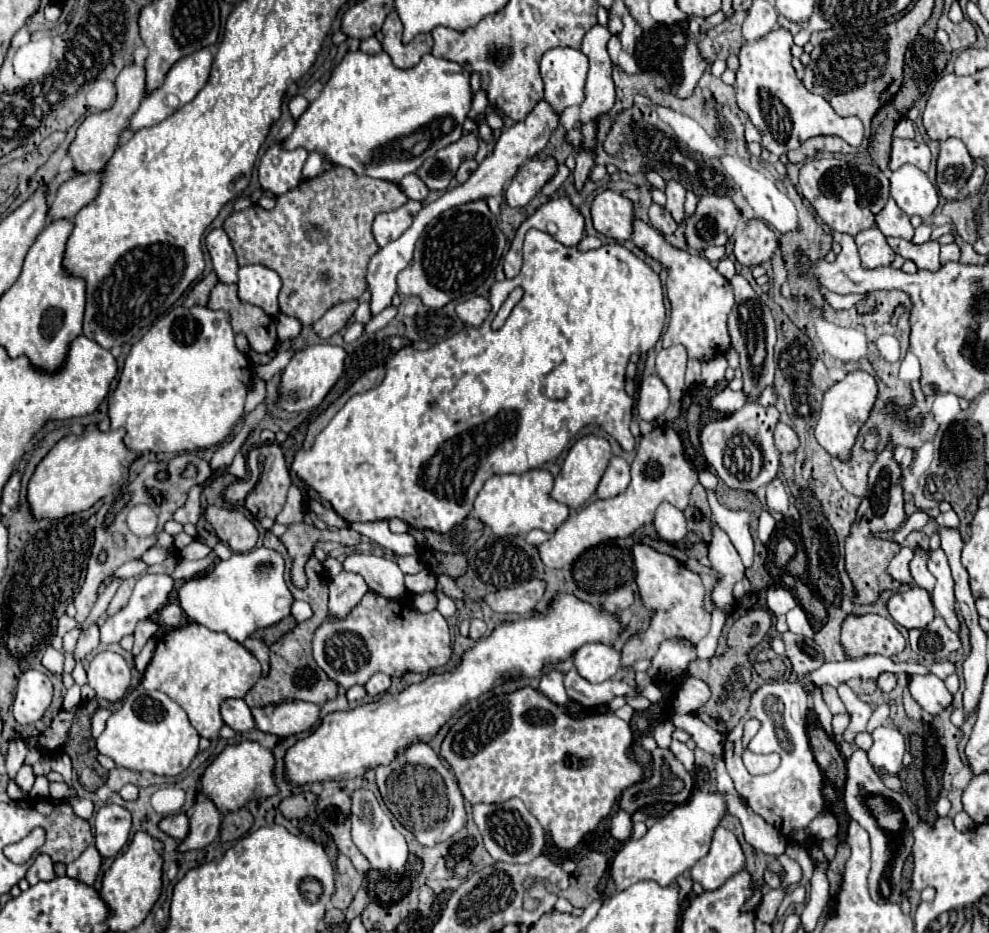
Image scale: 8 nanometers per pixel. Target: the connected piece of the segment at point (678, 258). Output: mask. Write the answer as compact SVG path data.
M633 219L633 243L668 270L665 285L666 296L671 303L671 321L663 335L663 347L681 343L687 347L689 357L699 361L707 361L725 353L731 345L727 333L727 315L733 307L733 291L729 281L721 277L705 257L675 249L657 229L641 219Z

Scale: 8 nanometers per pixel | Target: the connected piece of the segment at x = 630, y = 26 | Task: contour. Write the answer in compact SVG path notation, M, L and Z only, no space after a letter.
M625 11L622 16L623 21L623 30L620 33L620 41L624 51L628 54L633 55L636 46L636 35L638 34L636 22L626 22L626 21L635 21L629 14L628 11Z

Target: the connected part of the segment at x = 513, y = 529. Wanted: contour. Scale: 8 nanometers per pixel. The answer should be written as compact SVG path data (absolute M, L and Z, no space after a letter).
M533 469L523 475L493 475L485 481L481 493L475 499L477 517L493 529L495 535L529 533L531 529L543 529L553 533L569 515L567 505L559 505L549 497L553 489L553 475L545 469Z

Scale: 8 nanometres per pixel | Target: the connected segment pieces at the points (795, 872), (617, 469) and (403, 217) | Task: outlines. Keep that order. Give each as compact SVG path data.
M781 855L781 857L779 857L779 861L781 861L783 869L785 869L785 881L783 881L783 885L781 885L781 887L791 885L791 883L795 883L795 881L799 881L799 879L801 879L801 867L799 867L799 863L797 863L797 861L789 859L787 855Z
M613 457L609 461L609 467L607 467L603 479L599 481L597 495L599 495L599 499L609 499L609 497L615 497L621 491L625 491L627 485L629 485L629 465L621 457Z
M407 201L403 207L389 211L389 213L379 213L373 221L373 237L379 247L387 245L393 239L399 239L407 227L411 227L413 217L421 211L419 201Z

